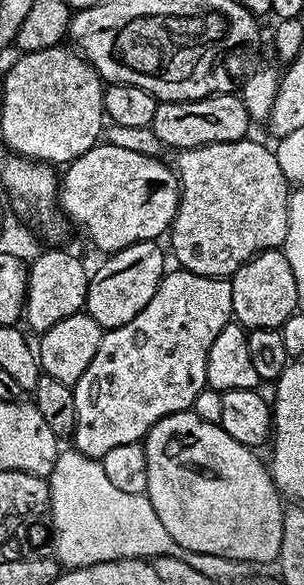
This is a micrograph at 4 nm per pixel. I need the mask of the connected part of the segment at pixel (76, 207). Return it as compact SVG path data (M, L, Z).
M93 146L81 154L76 161L65 167L60 178L60 206L67 219L74 222L90 237L90 242L102 252L122 250L133 242L153 242L161 239L169 231L178 211L177 173L158 158L145 154L142 150L133 150L130 146Z

